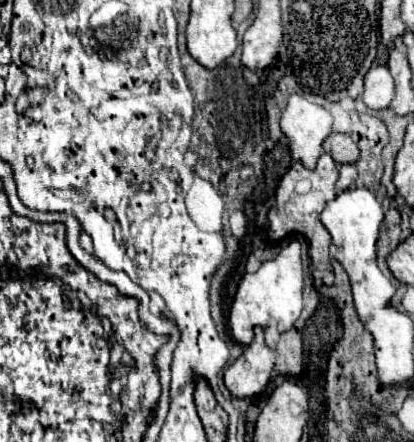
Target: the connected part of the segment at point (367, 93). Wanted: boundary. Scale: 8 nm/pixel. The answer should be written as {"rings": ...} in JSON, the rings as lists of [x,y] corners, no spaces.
{"rings":[[[373,65],[367,73],[365,91],[361,95],[369,109],[387,109],[395,97],[395,81],[385,65]]]}

